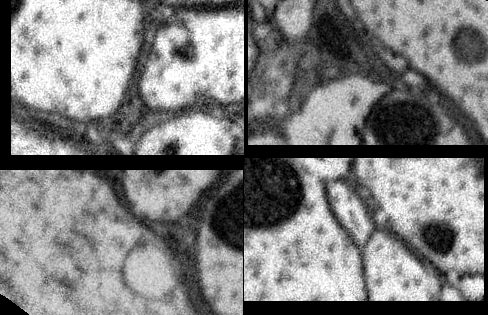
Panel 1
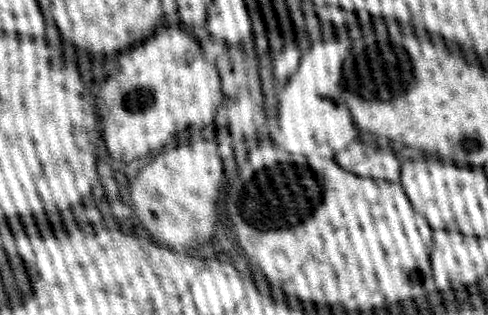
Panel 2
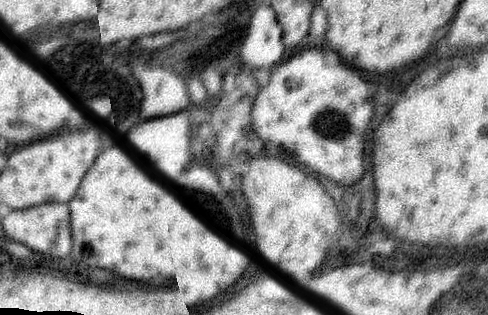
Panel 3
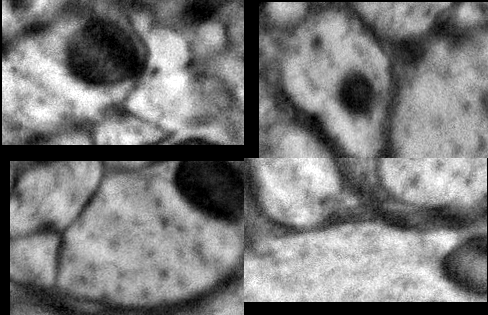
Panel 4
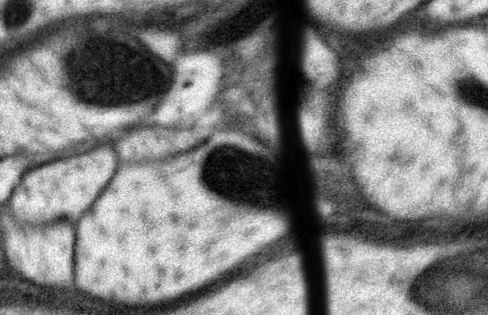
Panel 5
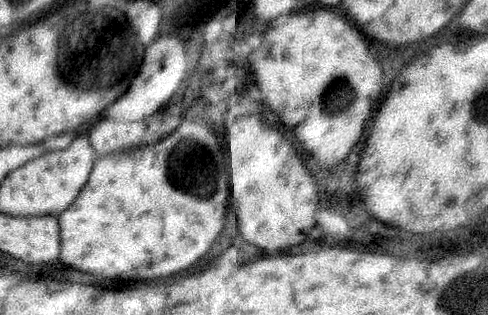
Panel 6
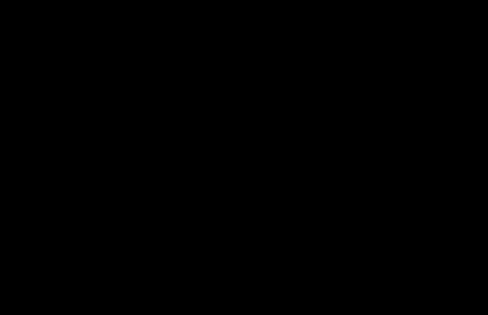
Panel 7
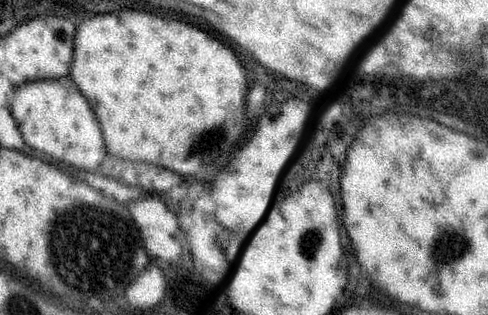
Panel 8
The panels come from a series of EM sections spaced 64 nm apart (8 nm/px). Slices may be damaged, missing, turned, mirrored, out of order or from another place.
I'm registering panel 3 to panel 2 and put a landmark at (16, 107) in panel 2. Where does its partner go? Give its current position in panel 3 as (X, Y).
(459, 141)

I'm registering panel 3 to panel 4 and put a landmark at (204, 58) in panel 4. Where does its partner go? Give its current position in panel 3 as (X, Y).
(197, 105)

